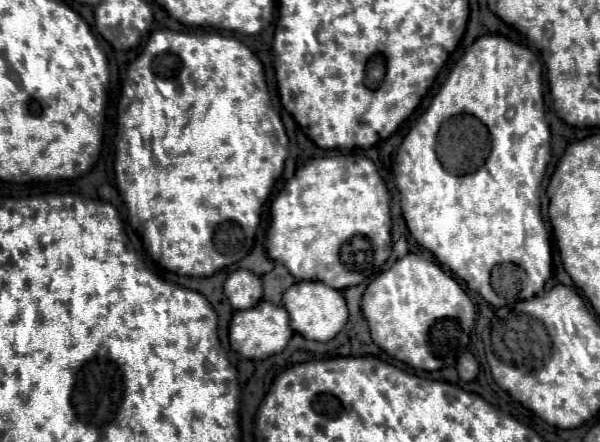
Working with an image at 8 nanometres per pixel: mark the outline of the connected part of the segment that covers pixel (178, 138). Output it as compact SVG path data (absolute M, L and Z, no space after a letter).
M170 29L152 31L144 49L136 57L136 61L130 63L130 67L128 67L128 79L122 87L118 105L117 138L114 160L116 186L125 204L128 205L129 223L141 236L143 247L154 263L160 265L164 270L178 273L180 276L210 277L216 271L220 271L232 263L238 263L242 257L246 257L250 253L254 235L256 235L256 227L260 225L262 205L268 199L268 195L274 187L274 181L282 175L284 170L284 159L288 155L288 137L279 113L272 107L266 79L264 79L264 67L260 65L260 59L244 43L216 31L202 33L202 35L179 33L170 31Z

